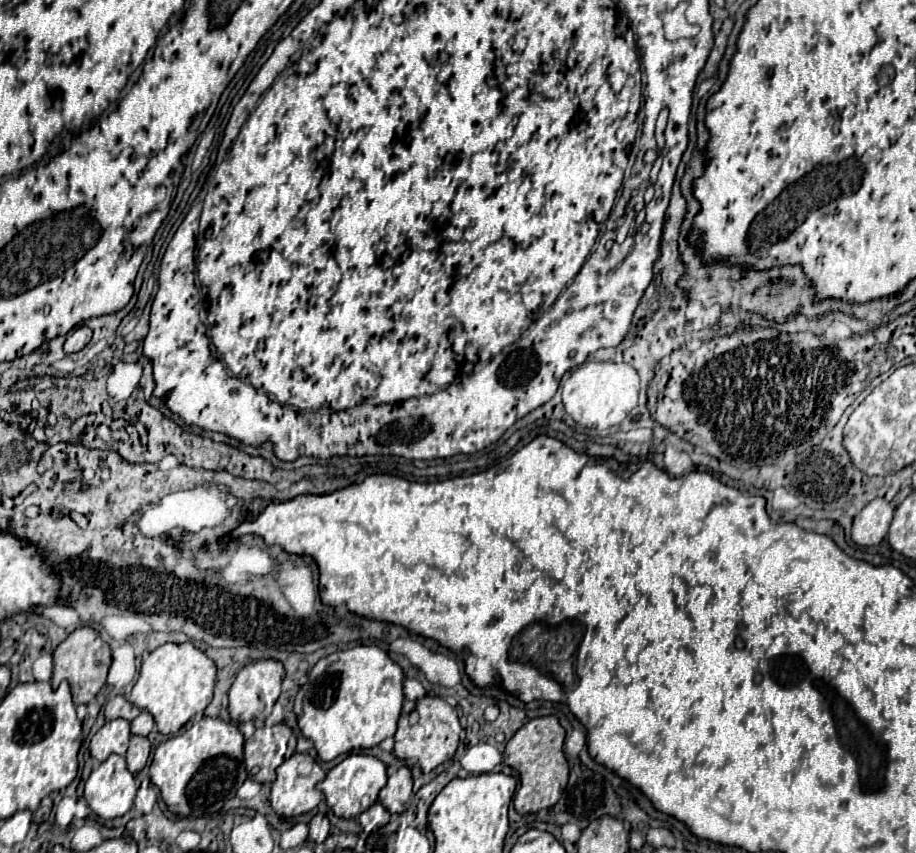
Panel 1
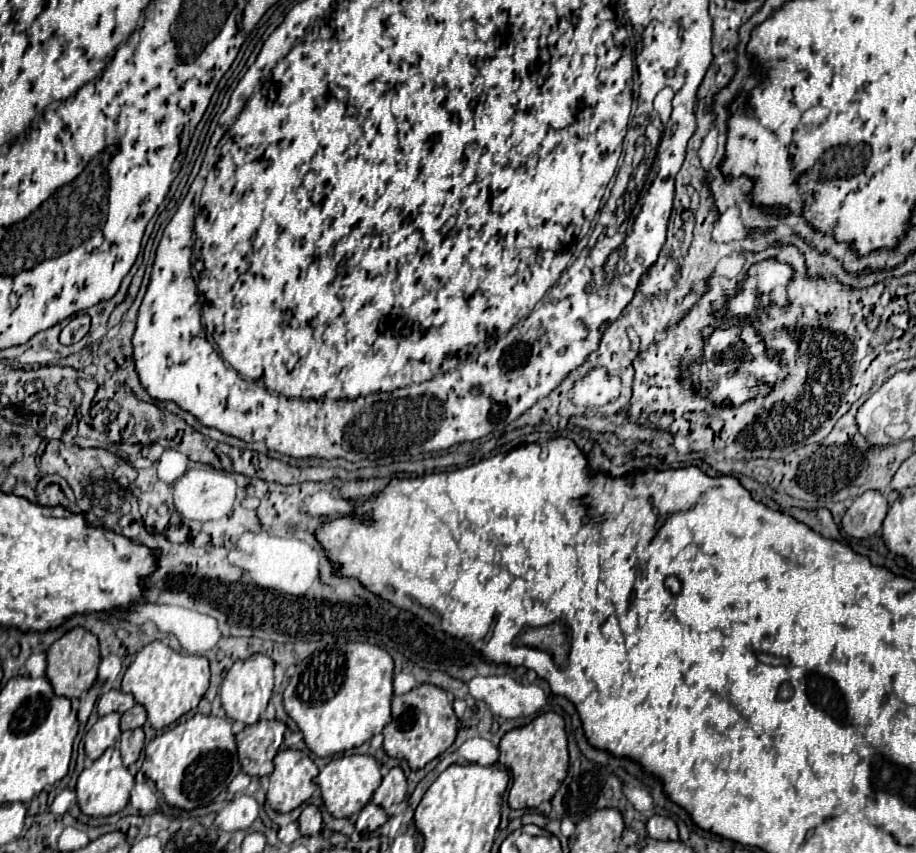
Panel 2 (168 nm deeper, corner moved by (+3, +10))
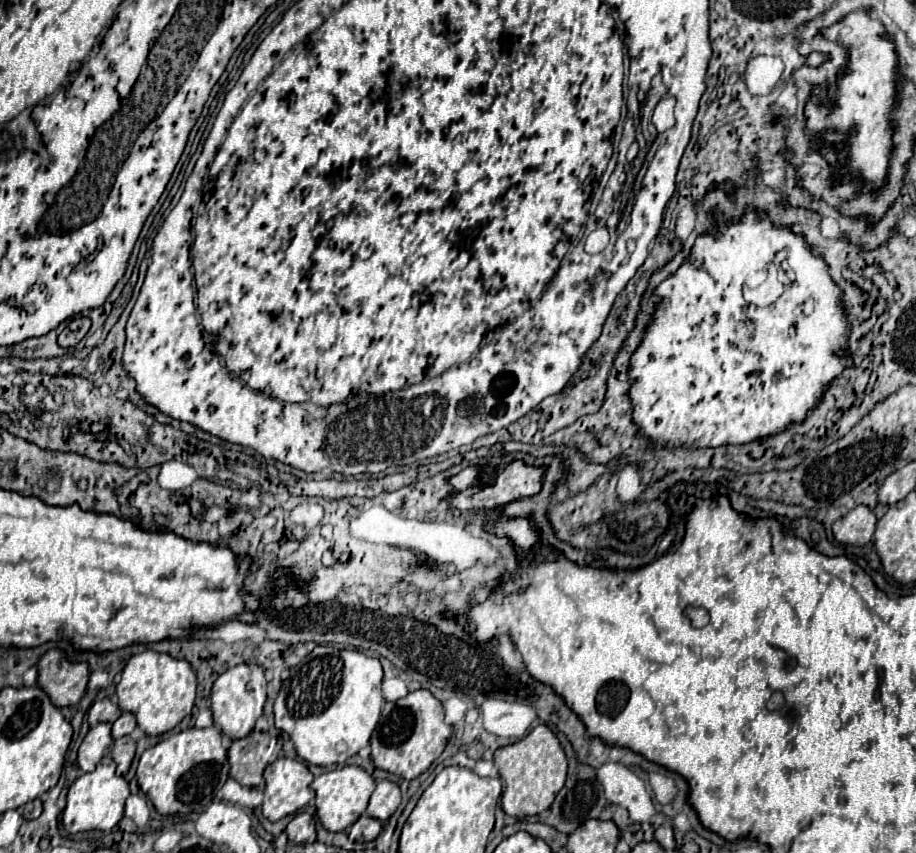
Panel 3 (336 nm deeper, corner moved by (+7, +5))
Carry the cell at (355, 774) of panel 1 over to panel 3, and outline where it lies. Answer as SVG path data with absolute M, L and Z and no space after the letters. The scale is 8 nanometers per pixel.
M346 765L342 769L334 769L316 777L312 783L312 789L316 791L316 815L322 827L328 831L344 831L348 825L356 823L356 819L368 807L368 799L374 787L376 787L376 781L362 767L356 767L356 765Z

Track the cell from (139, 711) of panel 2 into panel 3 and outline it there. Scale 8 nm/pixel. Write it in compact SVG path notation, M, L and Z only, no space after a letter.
M122 713L112 725L112 737L118 739L118 737L124 737L124 735L130 735L134 729L136 729L134 715L132 713Z

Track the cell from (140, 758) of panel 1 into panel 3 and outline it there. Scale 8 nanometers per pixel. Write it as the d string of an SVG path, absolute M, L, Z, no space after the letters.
M120 737L114 741L114 747L112 747L112 759L116 761L116 773L118 775L124 775L130 765L132 765L132 759L134 759L134 751L136 751L136 743L132 741L132 737Z

